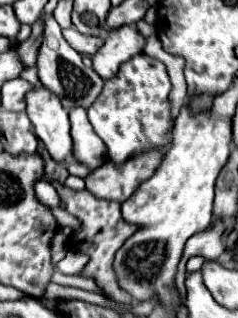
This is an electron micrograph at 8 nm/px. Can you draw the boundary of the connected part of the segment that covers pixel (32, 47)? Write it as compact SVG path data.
M42 19L38 23L32 25L32 35L24 41L24 43L18 43L18 55L22 57L24 65L26 67L34 67L36 65L36 59L38 59L38 51L40 51L40 45L42 45L42 33L44 33L44 27L42 27Z

